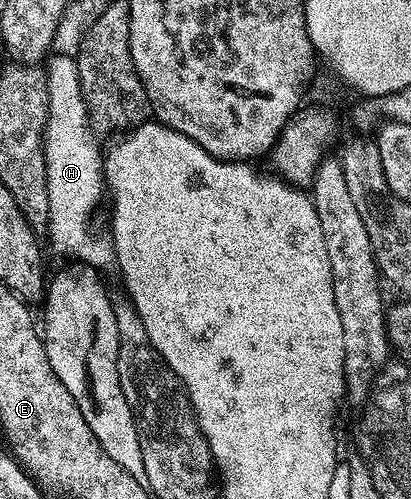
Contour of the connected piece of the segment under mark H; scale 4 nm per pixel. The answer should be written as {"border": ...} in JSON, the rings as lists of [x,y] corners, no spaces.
{"border":[[[56,52],[45,61],[45,72],[48,85],[48,117],[46,129],[43,131],[43,153],[47,164],[48,191],[48,229],[46,240],[51,240],[51,249],[61,256],[80,265],[91,265],[104,275],[118,270],[119,260],[114,244],[103,237],[91,234],[91,212],[95,204],[105,197],[105,174],[103,172],[104,154],[99,154],[99,142],[88,124],[87,107],[81,91],[81,79],[77,71],[75,57]]]}

